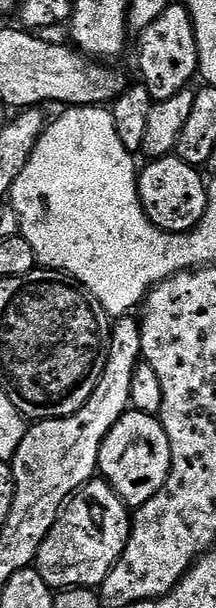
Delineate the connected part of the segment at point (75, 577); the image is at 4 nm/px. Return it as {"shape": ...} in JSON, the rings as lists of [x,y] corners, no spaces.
{"shape":[[[93,479],[77,489],[60,511],[60,517],[50,527],[49,534],[37,552],[34,567],[46,579],[53,591],[62,589],[96,589],[110,575],[116,560],[122,555],[128,537],[132,533],[130,510],[122,498],[110,488],[107,481]]]}

